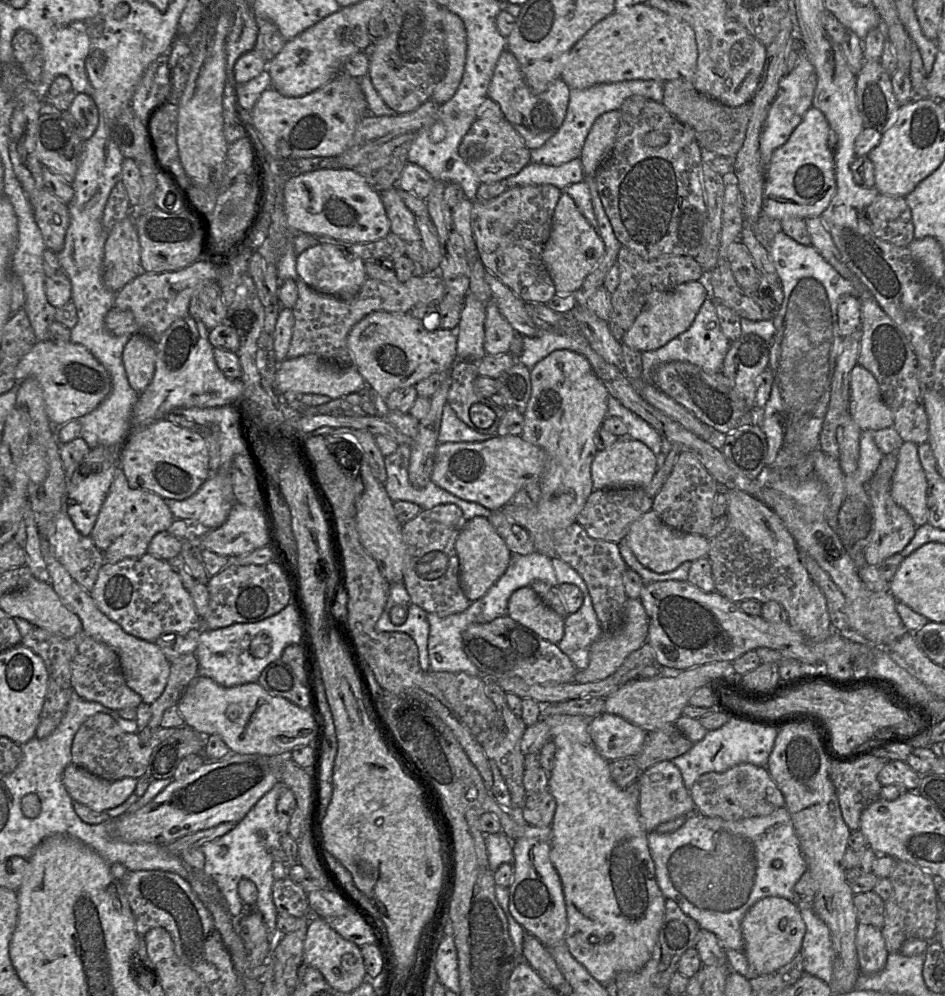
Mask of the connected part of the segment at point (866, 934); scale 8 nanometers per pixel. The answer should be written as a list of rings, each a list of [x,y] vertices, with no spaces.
[[[858,923],[855,945],[861,973],[874,975],[884,969],[889,952],[880,929]]]

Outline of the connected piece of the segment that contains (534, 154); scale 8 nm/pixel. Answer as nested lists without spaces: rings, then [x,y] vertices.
[[[626,80],[615,83],[596,84],[586,89],[570,88],[565,118],[556,133],[540,148],[531,151],[531,162],[549,166],[560,166],[579,159],[586,137],[595,120],[606,112],[618,110],[625,99],[639,95],[661,103],[663,83],[656,80]]]

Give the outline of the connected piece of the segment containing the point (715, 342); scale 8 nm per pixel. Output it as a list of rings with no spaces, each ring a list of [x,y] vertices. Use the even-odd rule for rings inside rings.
[[[708,297],[701,305],[693,323],[685,332],[656,350],[642,352],[643,368],[641,379],[651,381],[653,369],[657,365],[674,361],[692,363],[707,373],[720,372],[730,344],[731,342],[721,331],[713,300]]]

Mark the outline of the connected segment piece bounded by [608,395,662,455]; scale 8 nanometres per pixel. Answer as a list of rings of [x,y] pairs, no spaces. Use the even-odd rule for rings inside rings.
[[[608,396],[608,416],[620,418],[628,429],[628,436],[631,439],[643,442],[655,455],[661,452],[661,435],[647,421],[639,417],[637,414],[623,406],[616,398]]]

